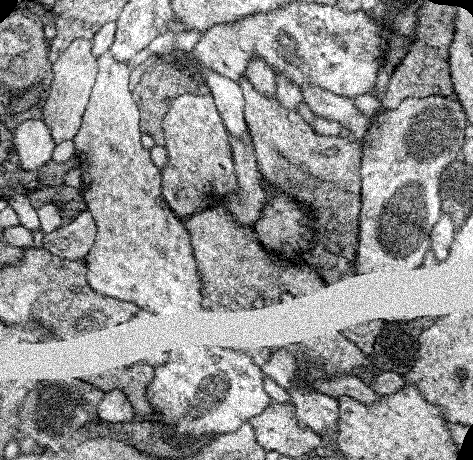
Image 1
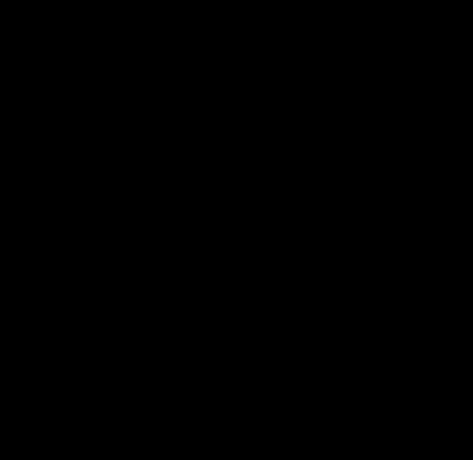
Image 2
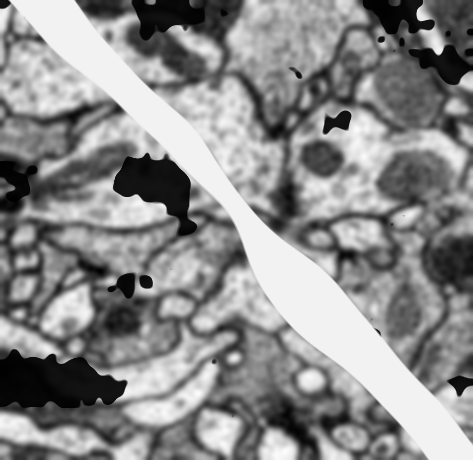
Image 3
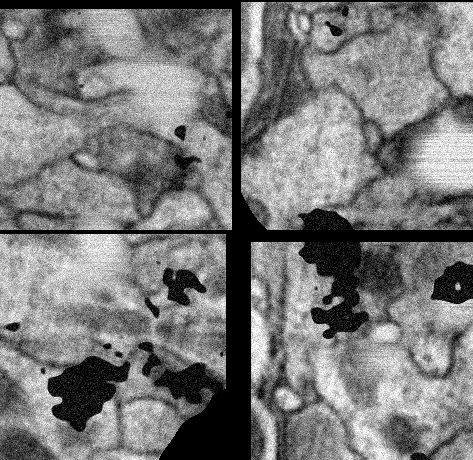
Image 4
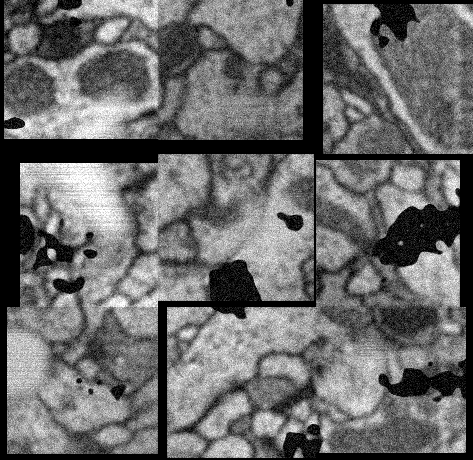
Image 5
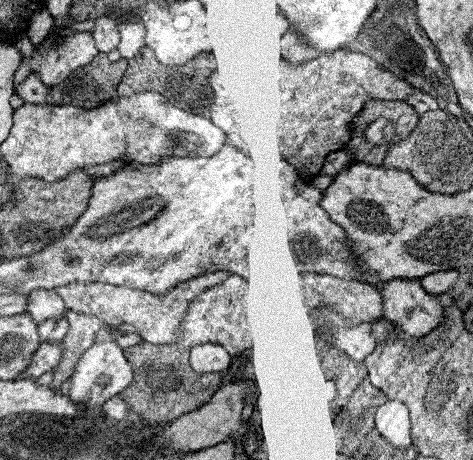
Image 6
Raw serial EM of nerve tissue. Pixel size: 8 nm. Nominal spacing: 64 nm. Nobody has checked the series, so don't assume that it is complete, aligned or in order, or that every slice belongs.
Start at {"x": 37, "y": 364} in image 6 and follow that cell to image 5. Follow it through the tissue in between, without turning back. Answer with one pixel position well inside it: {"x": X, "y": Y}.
{"x": 64, "y": 306}

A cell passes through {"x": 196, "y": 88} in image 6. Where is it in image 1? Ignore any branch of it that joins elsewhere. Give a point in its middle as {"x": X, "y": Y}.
{"x": 395, "y": 349}

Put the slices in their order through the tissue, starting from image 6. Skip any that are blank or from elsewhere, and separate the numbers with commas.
6, 3, 4, 5, 1

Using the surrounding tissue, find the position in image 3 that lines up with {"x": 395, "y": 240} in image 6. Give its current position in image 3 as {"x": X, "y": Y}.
{"x": 348, "y": 186}

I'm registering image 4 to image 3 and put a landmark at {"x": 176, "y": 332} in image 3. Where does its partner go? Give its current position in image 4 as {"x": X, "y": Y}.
{"x": 102, "y": 136}

